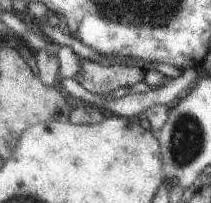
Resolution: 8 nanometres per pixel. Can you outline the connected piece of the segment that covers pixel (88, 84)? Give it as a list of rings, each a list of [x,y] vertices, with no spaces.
[[[79,57],[79,71],[72,78],[85,91],[103,95],[118,87],[131,87],[143,79],[145,70],[139,66],[110,65]]]

